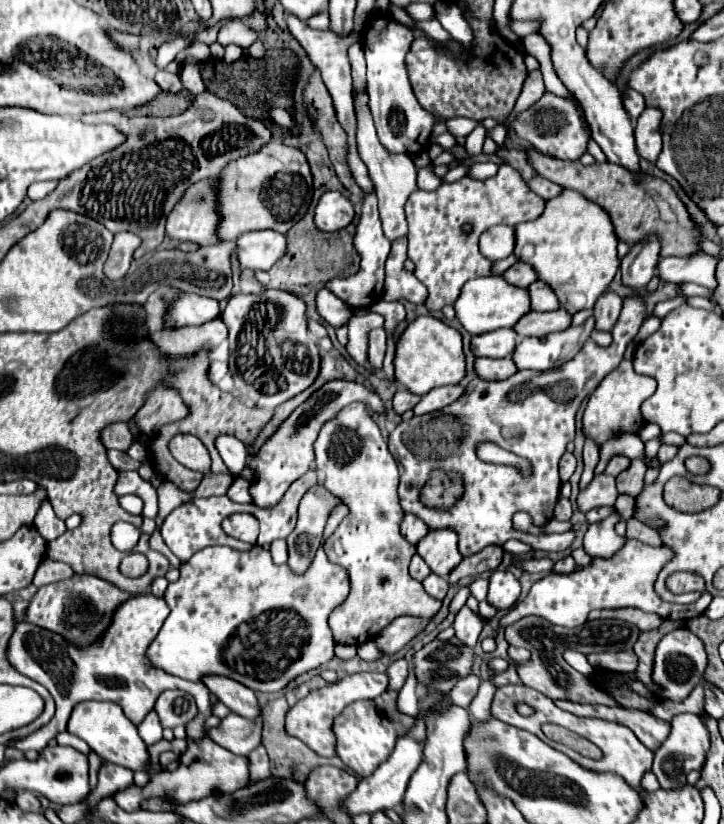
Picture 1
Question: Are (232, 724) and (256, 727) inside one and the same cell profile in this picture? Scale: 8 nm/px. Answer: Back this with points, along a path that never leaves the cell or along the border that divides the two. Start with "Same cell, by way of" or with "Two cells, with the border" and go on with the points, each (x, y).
Same cell, by way of (244, 724)

